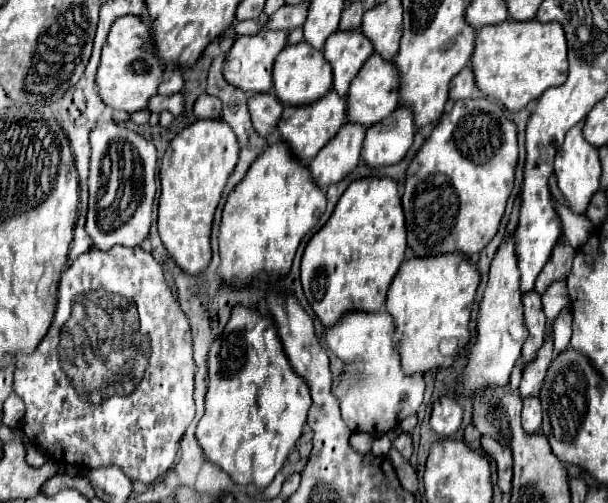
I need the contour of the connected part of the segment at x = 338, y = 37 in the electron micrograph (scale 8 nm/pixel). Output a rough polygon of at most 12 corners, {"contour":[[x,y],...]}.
{"contour":[[335,31],[323,53],[333,67],[333,89],[349,83],[373,47],[361,31]]}

